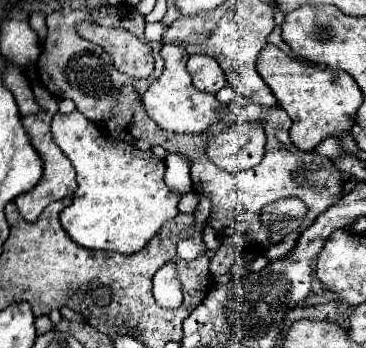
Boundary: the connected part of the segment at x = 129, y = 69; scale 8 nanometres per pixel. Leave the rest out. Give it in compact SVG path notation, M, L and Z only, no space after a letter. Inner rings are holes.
M82 23L78 25L78 33L84 39L106 49L118 71L136 79L146 79L152 75L154 71L152 49L148 43L134 37L130 31Z

